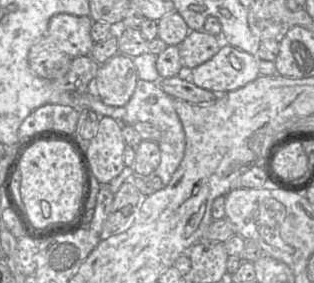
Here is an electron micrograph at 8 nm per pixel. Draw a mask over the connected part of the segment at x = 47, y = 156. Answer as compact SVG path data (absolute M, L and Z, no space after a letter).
M39 141L22 156L19 165L20 197L33 228L70 224L82 200L83 169L73 148L64 141Z

